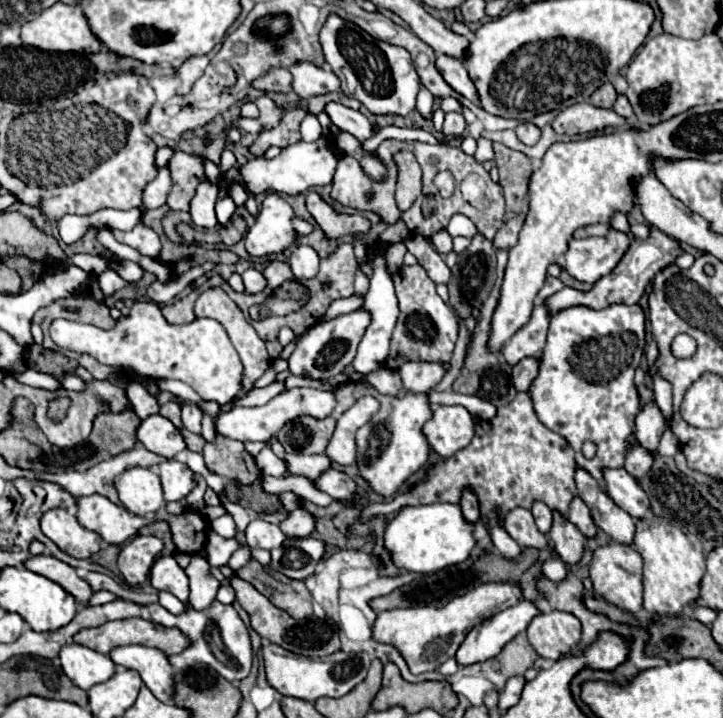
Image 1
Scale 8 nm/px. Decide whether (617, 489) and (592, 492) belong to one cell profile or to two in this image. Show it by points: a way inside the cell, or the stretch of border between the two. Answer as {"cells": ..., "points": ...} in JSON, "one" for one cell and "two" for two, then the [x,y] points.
{"cells":"two","points":[[603,485],[609,498],[619,508],[622,508],[636,519]]}

